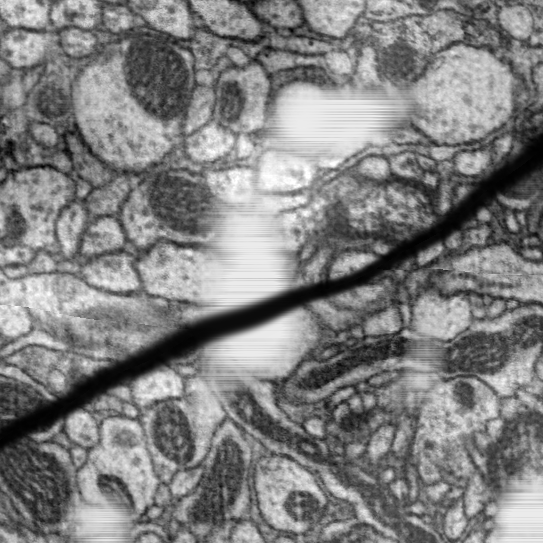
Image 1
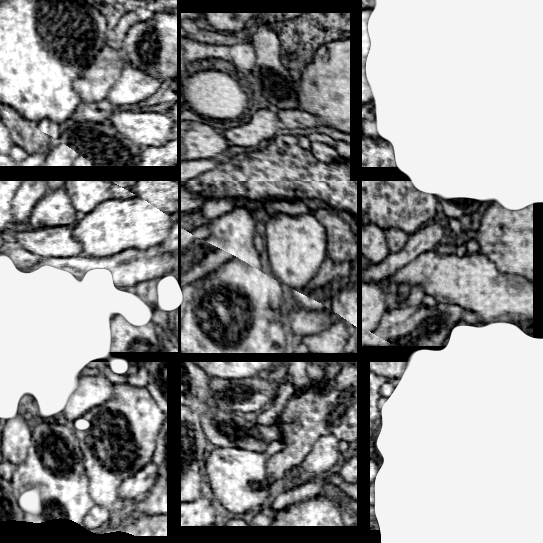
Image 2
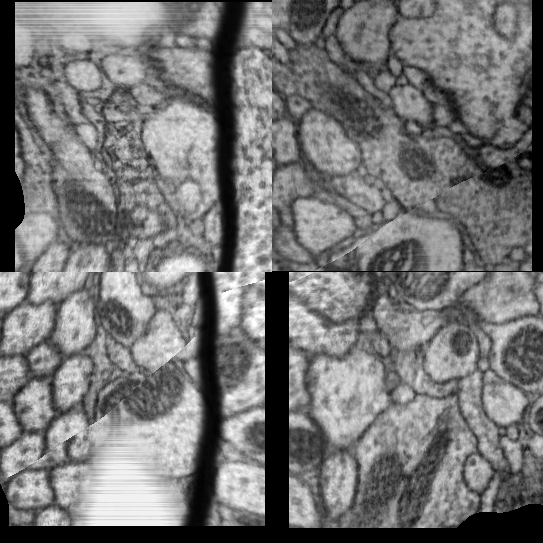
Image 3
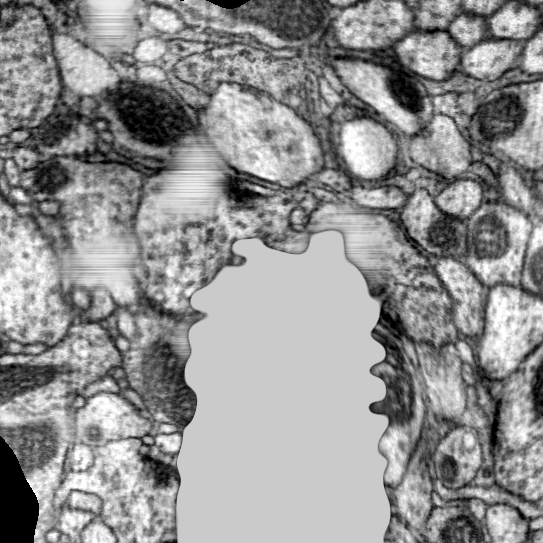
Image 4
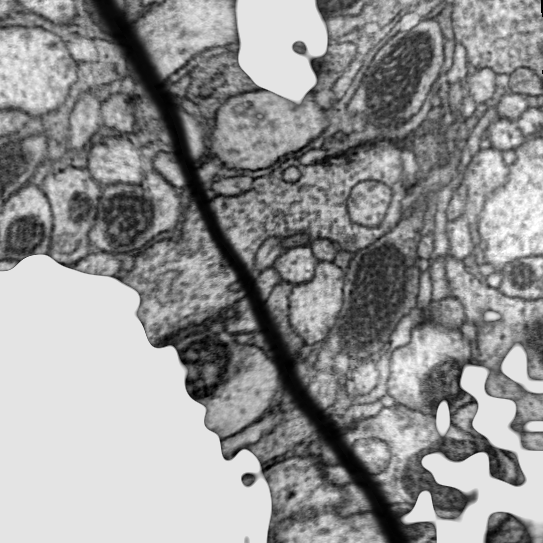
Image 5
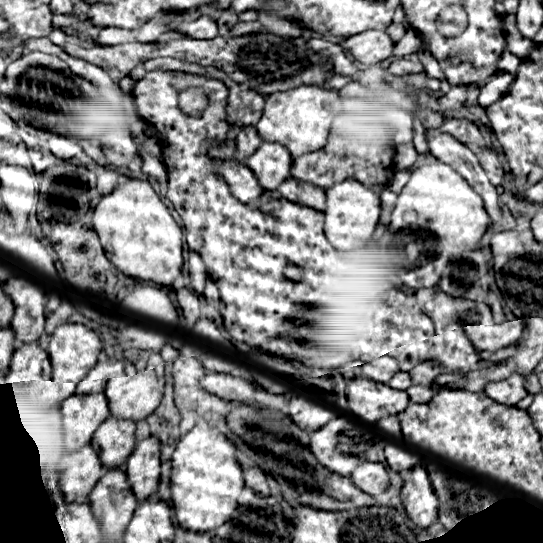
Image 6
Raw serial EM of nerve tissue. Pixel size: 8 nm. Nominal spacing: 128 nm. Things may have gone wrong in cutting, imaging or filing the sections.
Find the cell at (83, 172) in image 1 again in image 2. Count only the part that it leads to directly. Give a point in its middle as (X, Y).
(32, 138)

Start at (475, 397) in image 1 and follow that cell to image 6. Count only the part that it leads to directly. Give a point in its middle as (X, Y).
(371, 47)

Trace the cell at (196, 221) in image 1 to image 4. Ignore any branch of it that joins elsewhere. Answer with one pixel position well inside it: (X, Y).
(494, 242)

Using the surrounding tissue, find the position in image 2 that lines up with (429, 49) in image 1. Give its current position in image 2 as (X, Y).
(326, 44)

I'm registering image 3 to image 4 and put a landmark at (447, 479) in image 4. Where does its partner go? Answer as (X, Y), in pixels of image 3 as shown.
(468, 343)

